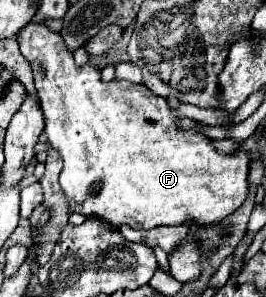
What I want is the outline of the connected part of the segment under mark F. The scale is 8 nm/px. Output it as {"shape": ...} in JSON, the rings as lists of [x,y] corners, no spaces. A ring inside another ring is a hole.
{"shape":[[[44,24],[24,26],[16,40],[22,56],[34,70],[34,84],[38,98],[42,98],[40,102],[46,120],[44,136],[64,162],[60,186],[68,198],[70,212],[100,216],[114,226],[128,224],[132,228],[178,226],[186,220],[208,226],[232,214],[244,202],[248,192],[246,178],[250,154],[244,154],[242,150],[218,154],[210,140],[200,132],[180,132],[176,128],[176,116],[170,114],[166,100],[152,94],[144,84],[124,80],[102,82],[100,72],[94,66],[86,64],[76,68],[62,38]]]}

